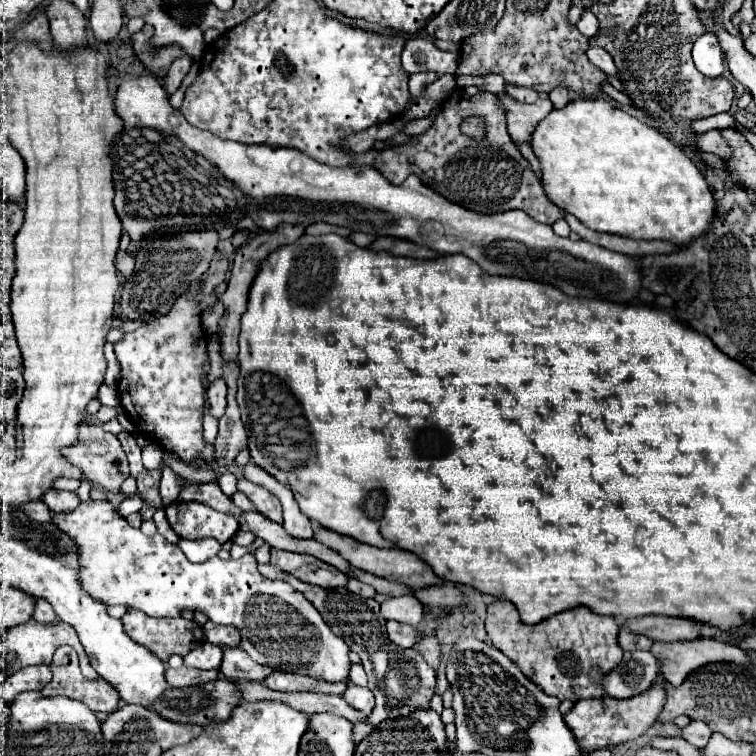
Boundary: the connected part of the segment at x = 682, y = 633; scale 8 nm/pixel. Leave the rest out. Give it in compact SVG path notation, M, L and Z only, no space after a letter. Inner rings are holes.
M644 616L636 620L628 620L630 630L642 632L658 642L680 642L700 638L702 624L692 618L676 618L676 616Z

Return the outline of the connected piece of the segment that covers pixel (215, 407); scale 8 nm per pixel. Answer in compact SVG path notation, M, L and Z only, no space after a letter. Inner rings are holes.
M216 378L208 388L208 402L212 416L220 418L226 408L226 382L222 378Z

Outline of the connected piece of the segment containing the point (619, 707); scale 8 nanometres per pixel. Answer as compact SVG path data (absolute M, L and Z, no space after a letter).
M660 674L656 678L654 686L650 686L642 694L636 694L636 696L626 698L626 700L618 700L618 698L610 698L610 696L580 700L564 716L566 724L570 726L570 730L578 738L578 744L582 746L582 750L586 750L586 752L592 752L596 748L606 748L606 746L616 746L616 744L622 744L622 742L636 740L658 720L658 714L660 714L660 710L662 710L662 706L666 702L664 684L666 684L664 674Z

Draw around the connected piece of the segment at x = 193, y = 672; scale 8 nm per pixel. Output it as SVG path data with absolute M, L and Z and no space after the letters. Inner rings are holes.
M182 666L178 670L174 670L174 668L166 670L166 680L172 688L186 688L186 686L210 682L216 678L218 678L218 670L196 670L196 668L188 668L188 666Z

